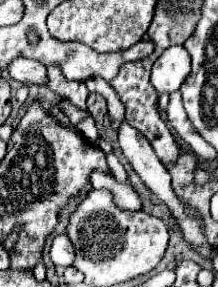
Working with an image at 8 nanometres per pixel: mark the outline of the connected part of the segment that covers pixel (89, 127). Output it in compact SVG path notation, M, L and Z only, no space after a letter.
M87 118L85 122L81 122L81 124L77 126L77 130L79 130L89 142L95 142L95 140L99 138L99 132L97 132L97 128L95 128L95 120L93 120L93 118Z

